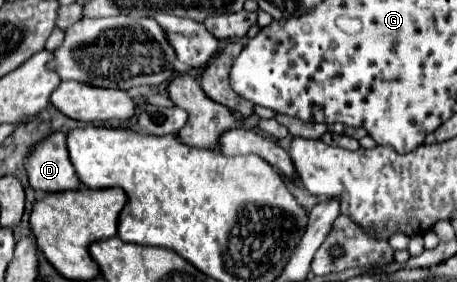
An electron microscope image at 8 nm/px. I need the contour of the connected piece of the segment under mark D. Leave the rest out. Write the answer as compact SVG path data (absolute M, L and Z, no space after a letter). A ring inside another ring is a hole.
M55 132L35 146L33 154L27 160L27 174L29 174L31 188L37 192L65 192L65 190L75 190L81 186L79 176L75 174L75 168L69 160L67 142L65 142L63 132Z

